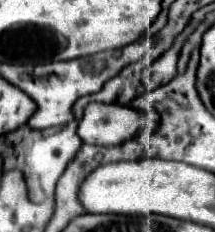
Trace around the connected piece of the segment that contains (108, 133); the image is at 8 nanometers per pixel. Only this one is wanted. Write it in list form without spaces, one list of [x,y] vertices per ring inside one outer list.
[[[89,103],[79,121],[79,137],[89,145],[121,145],[139,131],[153,135],[159,129],[157,111],[145,113],[117,103]]]

